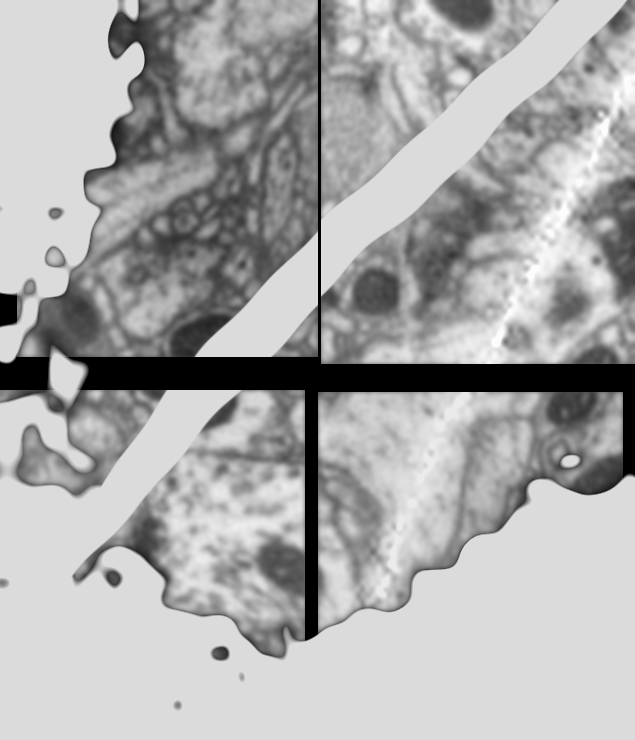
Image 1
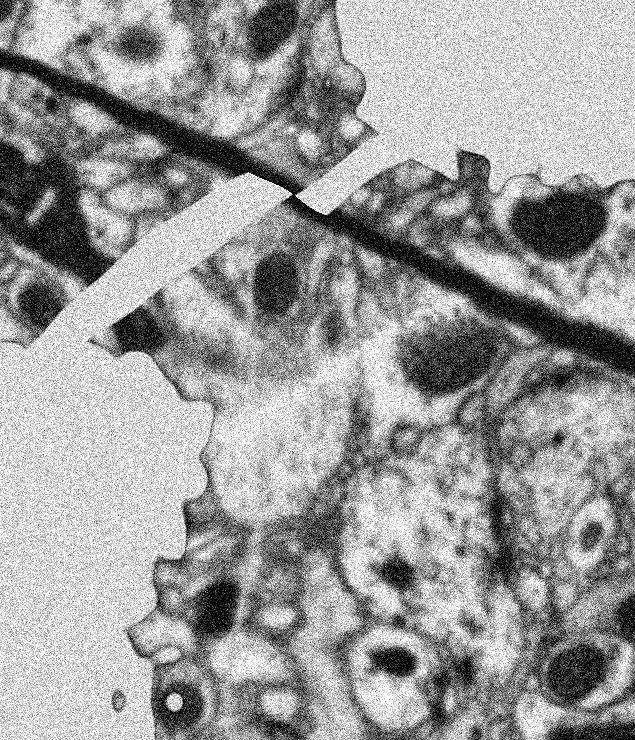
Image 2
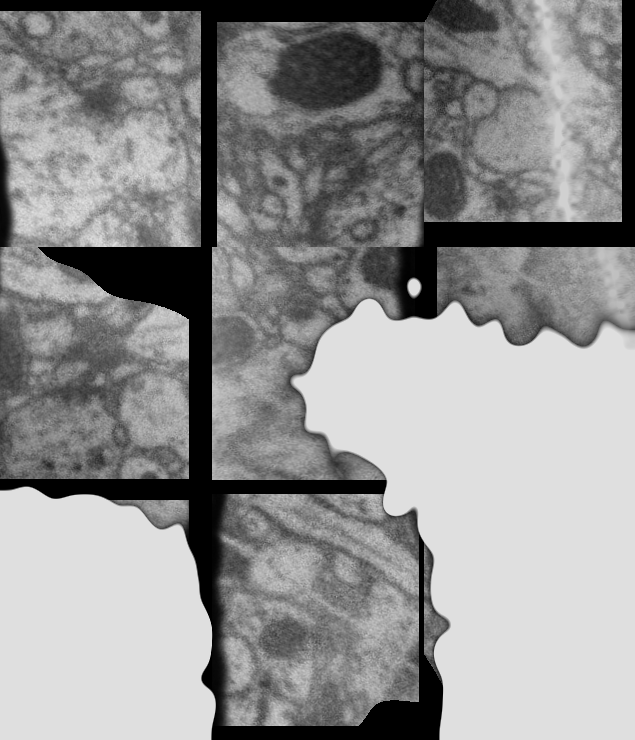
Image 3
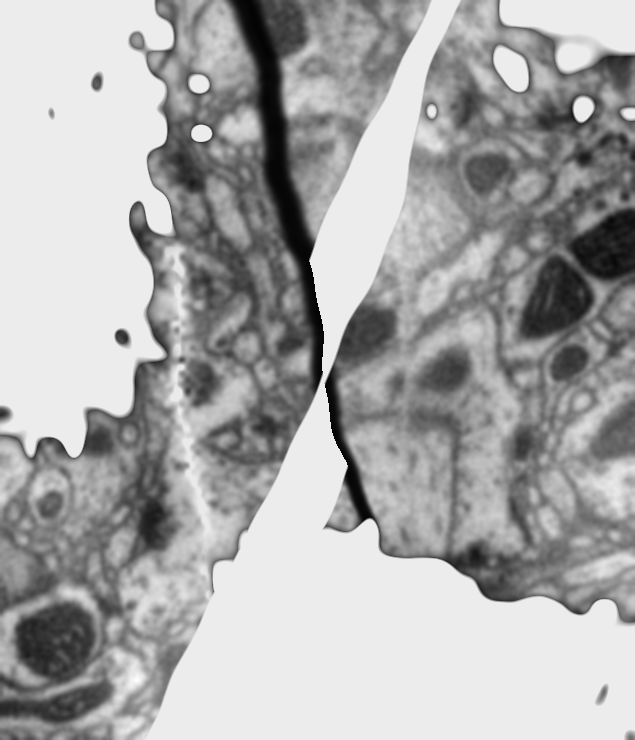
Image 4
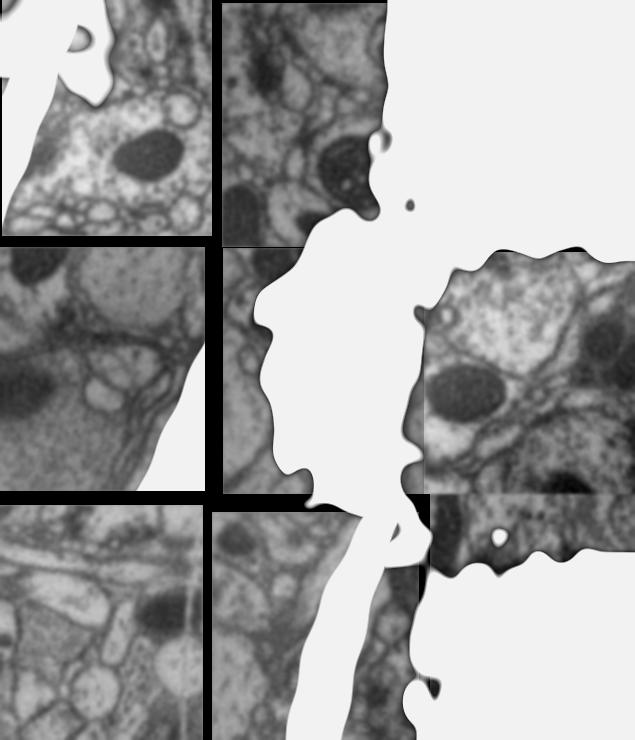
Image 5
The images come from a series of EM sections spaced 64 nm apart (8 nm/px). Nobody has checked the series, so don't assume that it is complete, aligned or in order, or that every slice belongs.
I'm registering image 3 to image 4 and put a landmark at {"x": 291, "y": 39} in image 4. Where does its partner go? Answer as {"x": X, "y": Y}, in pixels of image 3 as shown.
{"x": 443, "y": 211}

